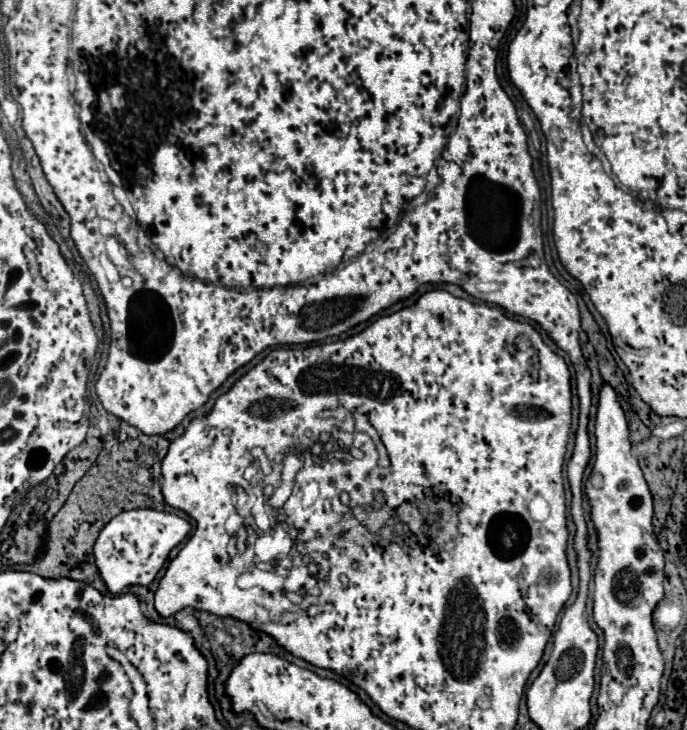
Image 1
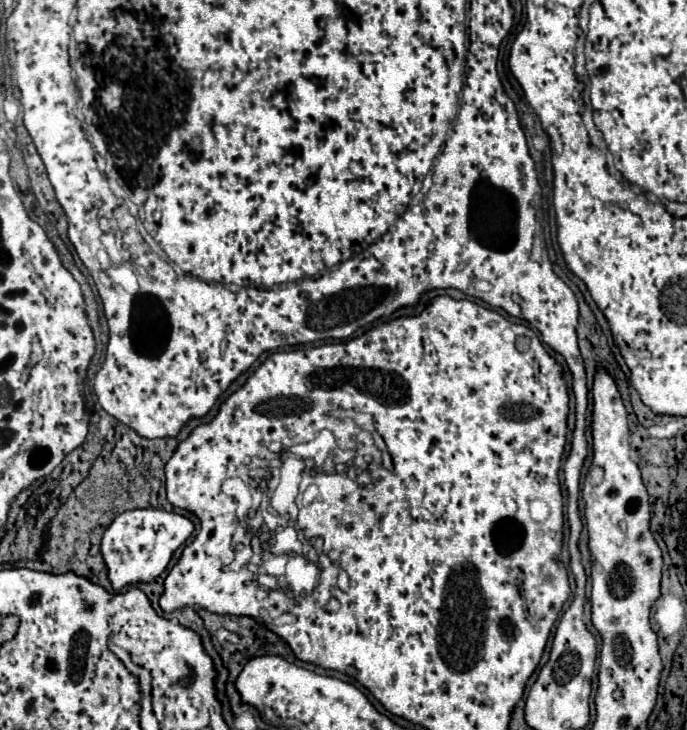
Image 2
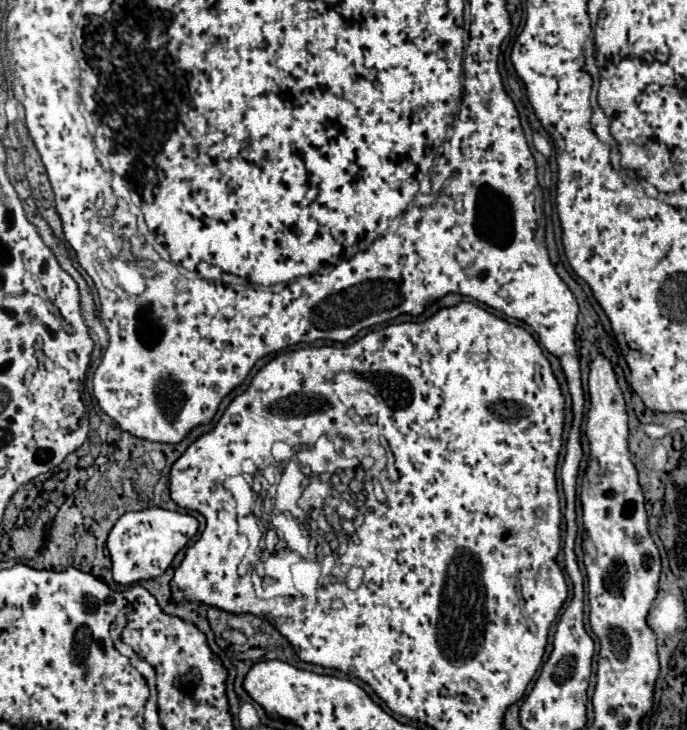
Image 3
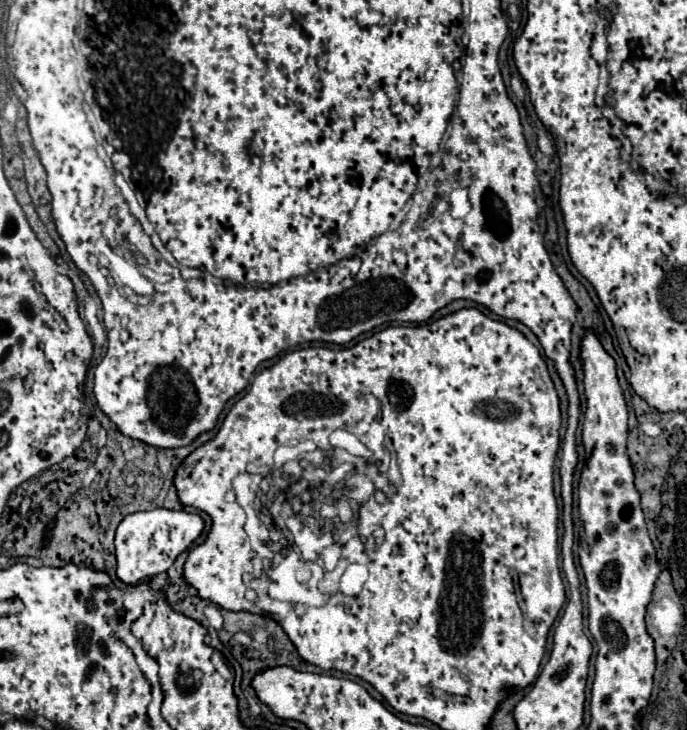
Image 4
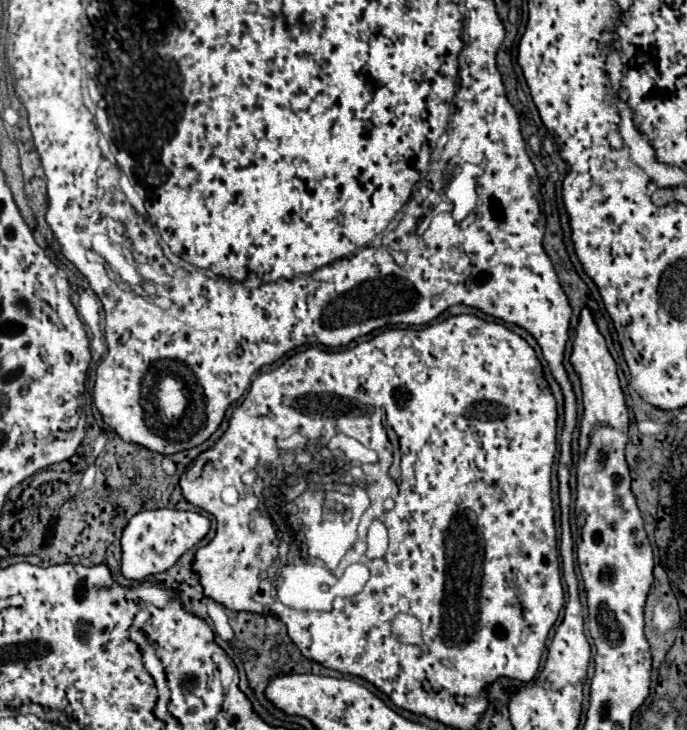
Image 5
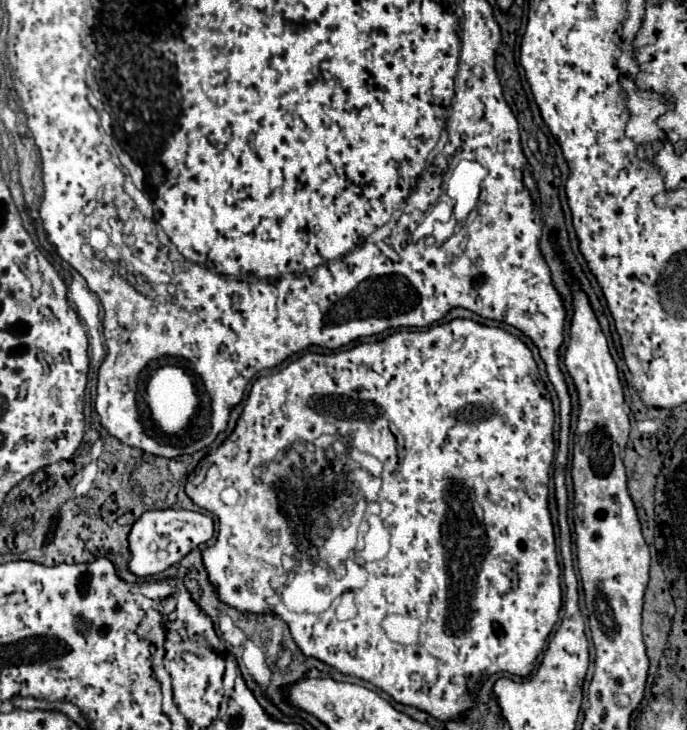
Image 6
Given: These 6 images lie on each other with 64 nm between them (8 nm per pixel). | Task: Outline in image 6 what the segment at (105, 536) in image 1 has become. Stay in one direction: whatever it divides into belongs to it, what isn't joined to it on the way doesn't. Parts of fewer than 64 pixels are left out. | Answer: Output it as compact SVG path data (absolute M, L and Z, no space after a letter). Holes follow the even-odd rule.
M174 508L148 510L134 522L128 534L128 548L130 548L128 570L140 578L160 574L166 568L170 568L172 564L180 562L184 554L208 542L212 534L214 534L214 522L206 514L190 510L174 510Z

